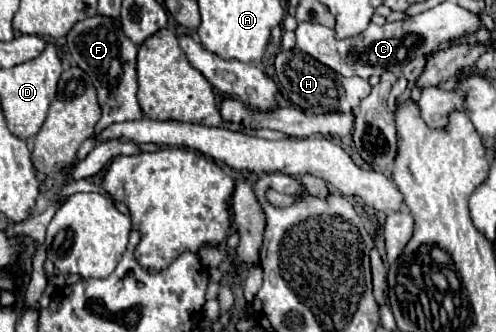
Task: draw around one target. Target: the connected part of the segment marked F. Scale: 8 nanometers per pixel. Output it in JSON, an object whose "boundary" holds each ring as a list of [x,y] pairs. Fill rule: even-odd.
{"boundary":[[[94,16],[94,18],[82,20],[80,24],[74,24],[74,28],[66,36],[66,46],[74,62],[90,76],[98,92],[98,104],[102,108],[102,118],[98,120],[96,130],[94,130],[96,134],[92,134],[76,154],[76,160],[82,160],[98,144],[100,132],[106,130],[110,124],[142,118],[142,108],[136,98],[136,92],[138,92],[136,52],[138,48],[124,36],[120,28],[120,20],[106,18],[106,16]]]}

